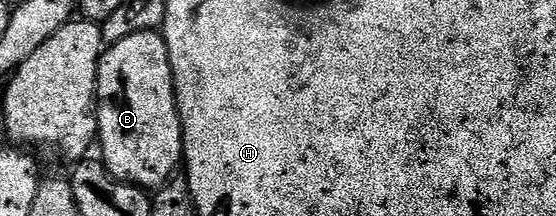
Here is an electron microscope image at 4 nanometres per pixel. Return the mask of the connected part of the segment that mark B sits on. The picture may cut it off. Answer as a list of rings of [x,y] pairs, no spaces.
[[[158,32],[138,33],[137,35],[129,35],[129,39],[121,39],[121,43],[116,45],[108,45],[103,50],[103,56],[99,58],[99,78],[97,79],[97,87],[95,92],[98,97],[97,112],[99,115],[99,135],[97,138],[98,148],[103,148],[101,160],[107,169],[112,173],[118,181],[127,181],[130,185],[139,185],[145,190],[155,191],[159,186],[166,185],[168,181],[176,176],[175,168],[180,168],[183,161],[183,124],[179,118],[177,111],[177,99],[175,98],[175,80],[173,79],[173,71],[169,63],[169,51],[167,50],[167,42],[163,40]]]

